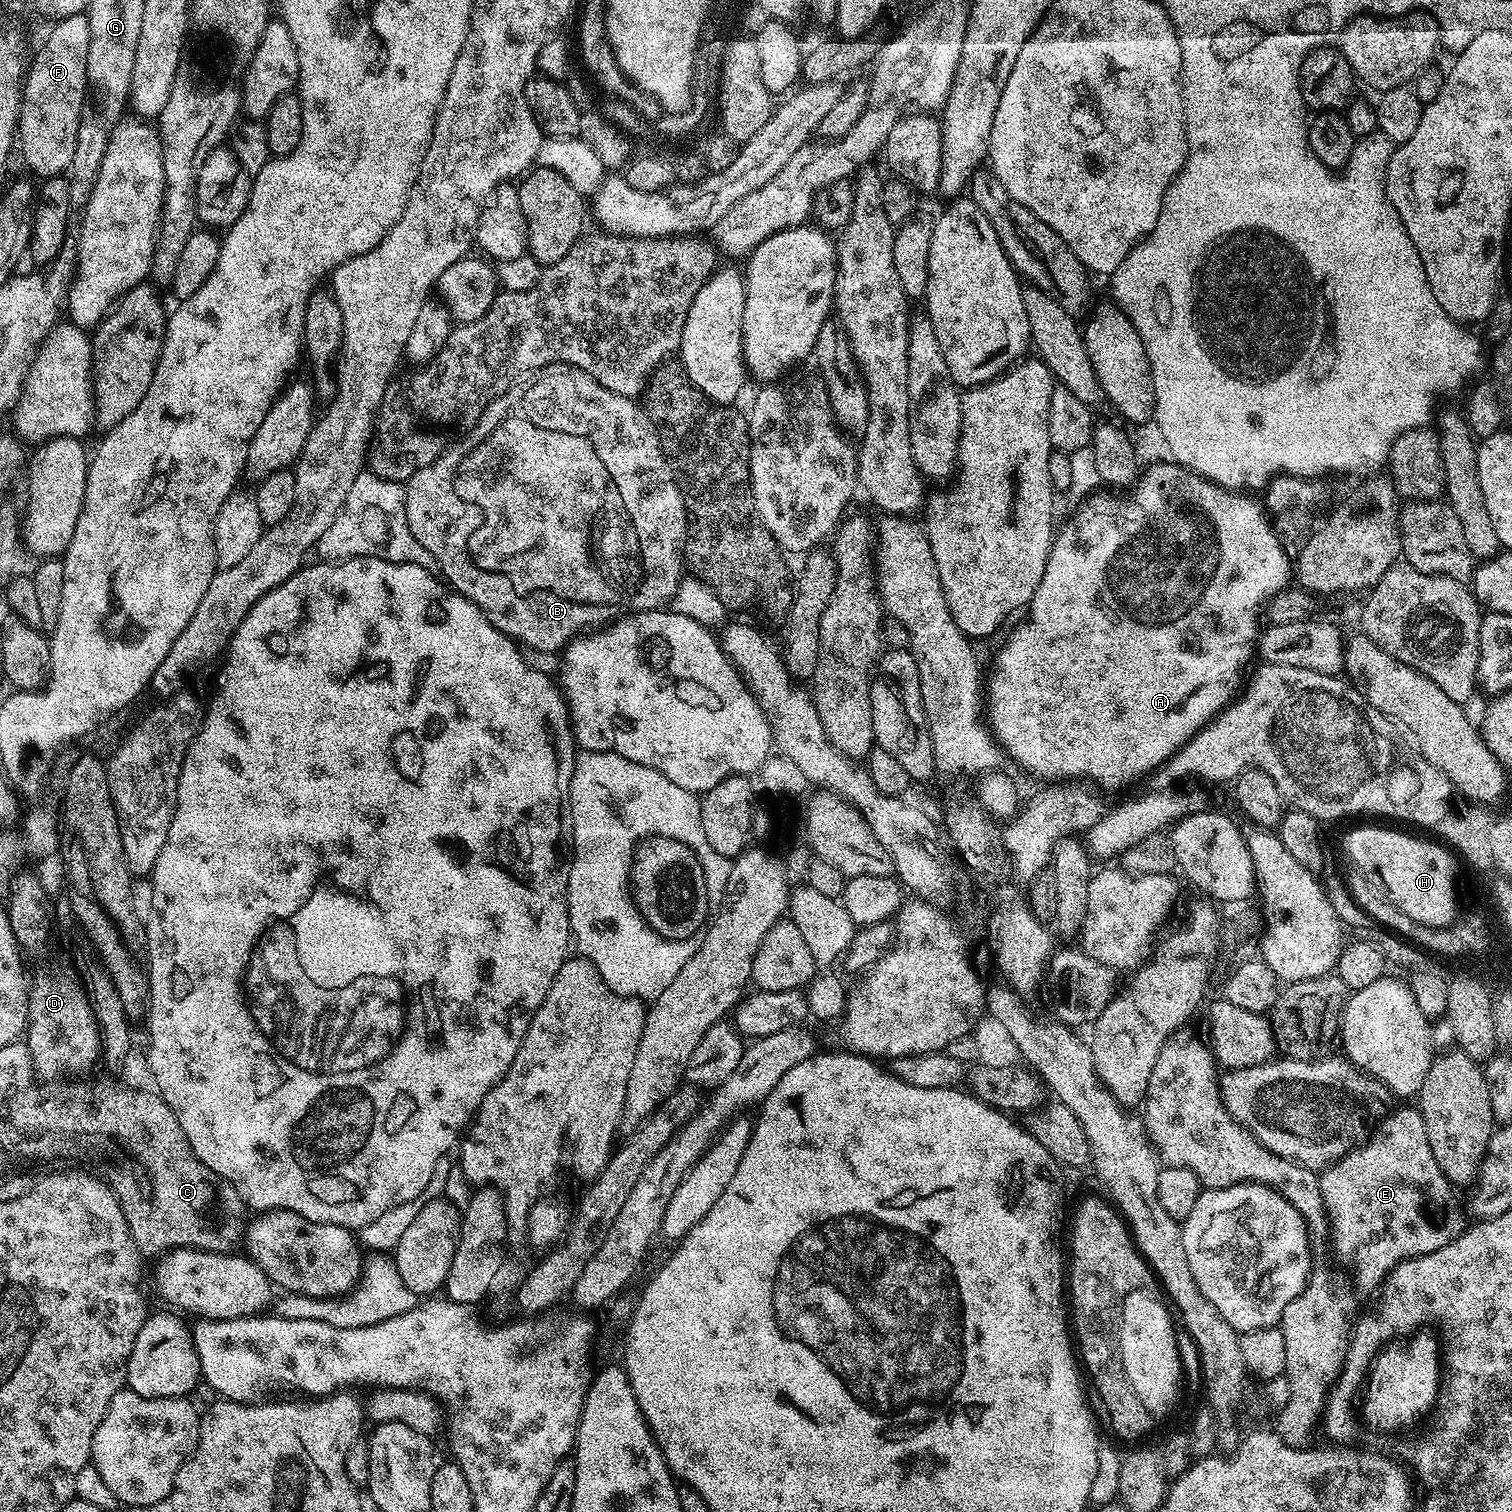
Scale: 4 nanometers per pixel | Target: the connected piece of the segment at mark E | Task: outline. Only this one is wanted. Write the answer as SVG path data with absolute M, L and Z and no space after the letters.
M1419 1107L1400 1108L1397 1112L1389 1111L1387 1115L1379 1121L1380 1129L1376 1133L1373 1131L1359 1146L1352 1149L1351 1152L1341 1156L1335 1164L1328 1165L1319 1173L1320 1182L1320 1201L1323 1204L1323 1215L1328 1215L1328 1228L1332 1231L1332 1252L1340 1259L1340 1264L1344 1268L1352 1271L1352 1276L1356 1279L1356 1284L1364 1292L1375 1293L1384 1283L1384 1279L1396 1269L1397 1264L1413 1256L1423 1256L1426 1252L1432 1252L1439 1248L1441 1244L1448 1243L1453 1235L1452 1224L1456 1220L1456 1212L1452 1207L1456 1204L1456 1196L1453 1185L1442 1174L1438 1162L1434 1162L1434 1152L1430 1150L1430 1142L1426 1138L1426 1124L1422 1122L1422 1114Z

